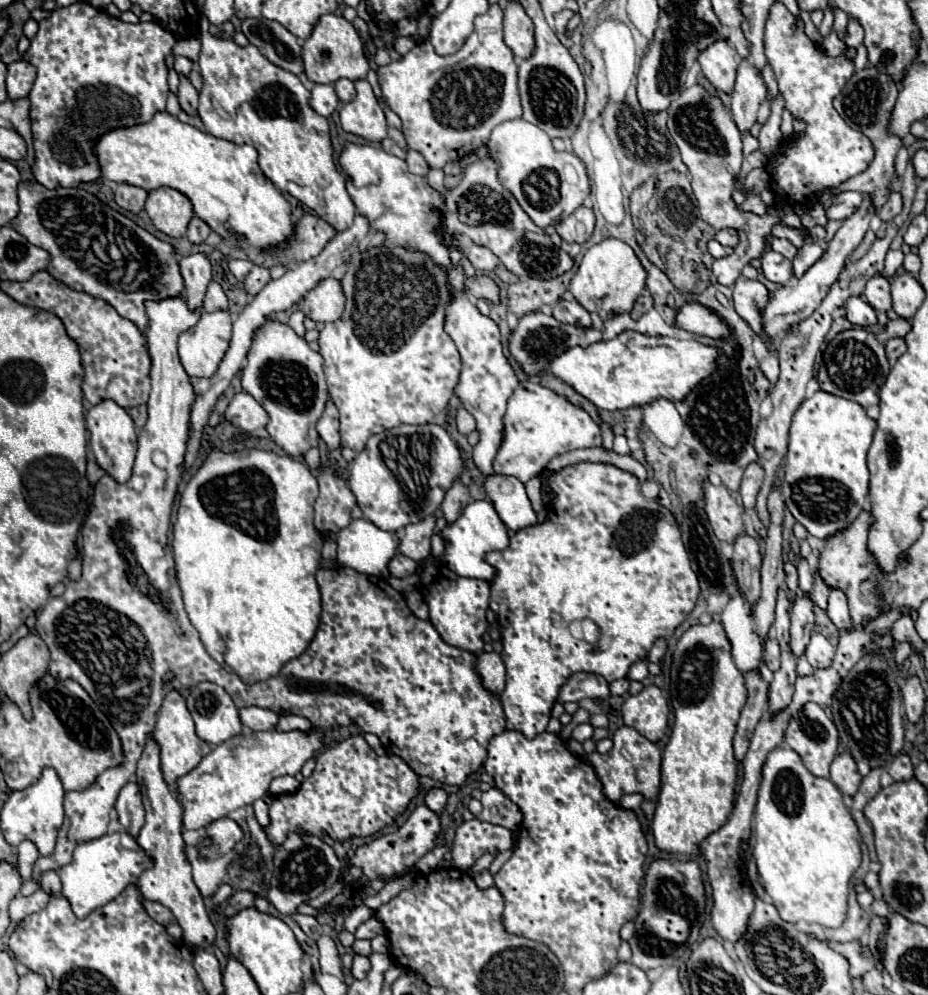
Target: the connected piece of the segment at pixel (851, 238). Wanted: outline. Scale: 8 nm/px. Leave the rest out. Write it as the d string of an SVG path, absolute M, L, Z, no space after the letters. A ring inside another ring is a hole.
M864 195L864 201L860 205L860 209L848 217L844 221L844 225L838 229L838 233L834 235L834 239L828 243L828 249L824 251L824 255L800 277L800 279L794 279L792 283L794 285L784 285L780 289L776 289L772 293L772 297L768 299L766 307L760 311L760 317L764 319L764 339L774 345L776 339L778 339L778 331L788 331L792 325L804 321L806 317L810 317L814 313L814 309L822 303L822 299L828 295L828 289L830 285L838 279L842 267L846 265L846 259L848 255L860 245L864 233L868 231L868 225L870 225L870 219L874 217L874 209L872 209L872 203L870 203L870 197Z

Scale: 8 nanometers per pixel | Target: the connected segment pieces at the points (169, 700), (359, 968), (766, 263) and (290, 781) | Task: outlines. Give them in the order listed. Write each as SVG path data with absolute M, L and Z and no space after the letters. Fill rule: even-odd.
M170 691L164 701L162 707L158 711L158 721L156 721L156 731L154 731L154 739L160 745L160 757L162 757L162 771L164 771L164 779L168 783L170 789L176 791L176 779L190 773L204 755L210 753L210 747L206 741L202 741L196 731L194 731L194 721L186 709L186 701L178 691Z
M354 955L354 965L352 965L352 975L354 979L364 979L364 975L370 971L370 961L364 955Z
M764 253L762 255L762 273L768 281L788 283L792 279L792 263L780 253Z
M276 777L270 783L270 795L284 795L284 793L294 793L296 787L300 787L300 783L294 777Z

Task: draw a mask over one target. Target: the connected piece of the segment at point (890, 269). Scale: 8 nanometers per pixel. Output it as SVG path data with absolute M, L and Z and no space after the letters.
M888 251L886 255L886 269L884 269L884 277L890 279L902 265L902 251Z

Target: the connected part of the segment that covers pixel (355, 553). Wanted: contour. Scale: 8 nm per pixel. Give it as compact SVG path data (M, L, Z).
M366 519L352 521L338 533L338 563L358 573L388 577L388 563L396 555L398 539Z

